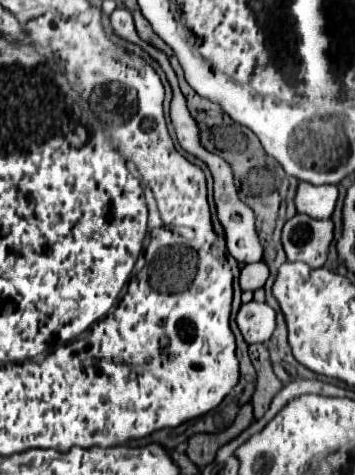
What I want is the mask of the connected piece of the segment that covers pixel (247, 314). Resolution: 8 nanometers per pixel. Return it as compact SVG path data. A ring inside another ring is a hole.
M242 303L236 313L236 325L246 343L266 343L276 329L276 313L266 303Z

